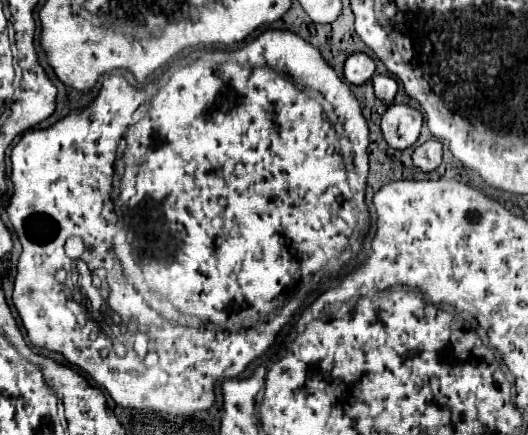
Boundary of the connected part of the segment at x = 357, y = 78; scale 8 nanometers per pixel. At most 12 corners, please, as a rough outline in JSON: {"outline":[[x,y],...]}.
{"outline":[[352,54],[344,64],[346,82],[360,86],[372,78],[370,56]]}

